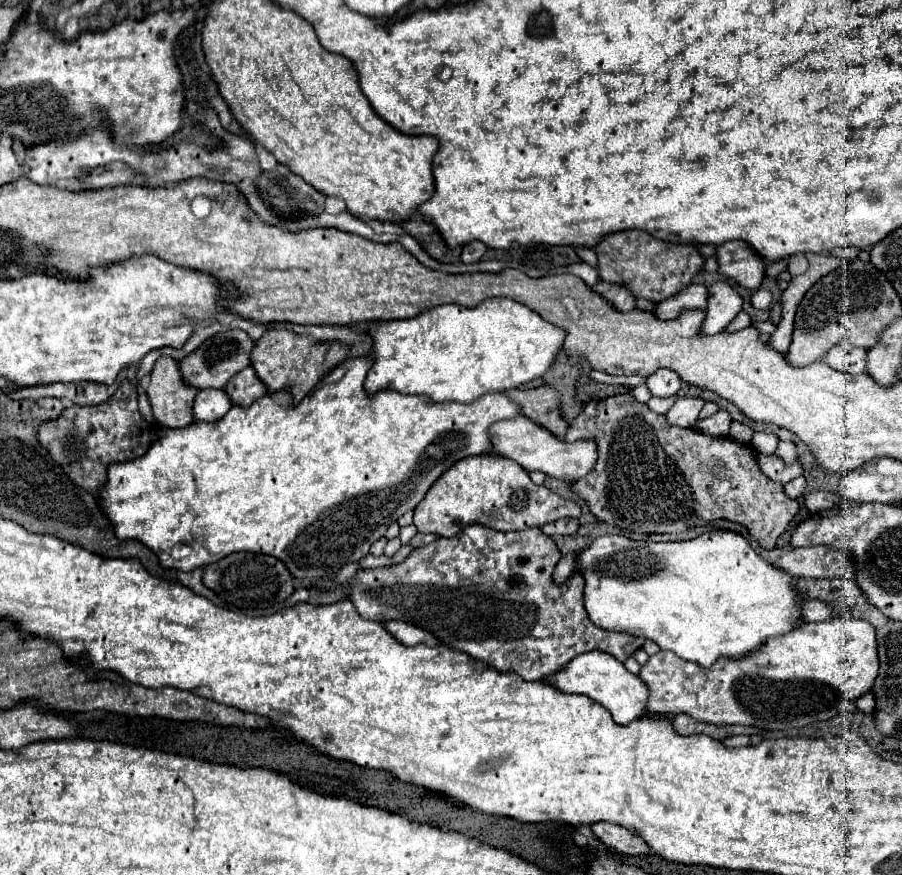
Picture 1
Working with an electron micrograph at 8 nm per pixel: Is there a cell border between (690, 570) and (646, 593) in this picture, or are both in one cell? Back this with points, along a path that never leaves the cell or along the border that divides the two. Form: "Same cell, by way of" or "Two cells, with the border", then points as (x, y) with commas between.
Same cell, by way of (690, 587)

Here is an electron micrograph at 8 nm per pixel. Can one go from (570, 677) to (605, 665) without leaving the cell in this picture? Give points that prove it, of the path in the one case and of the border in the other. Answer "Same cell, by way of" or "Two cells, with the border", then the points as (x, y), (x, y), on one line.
Same cell, by way of (589, 659)

